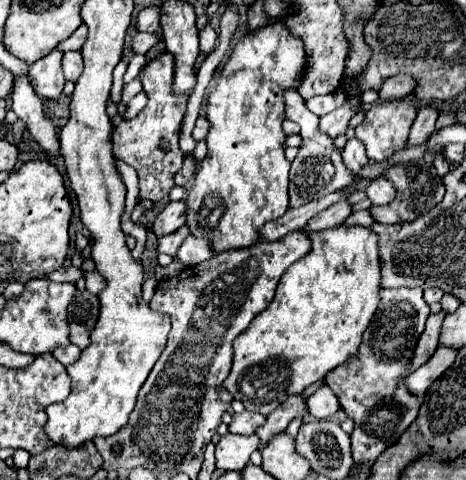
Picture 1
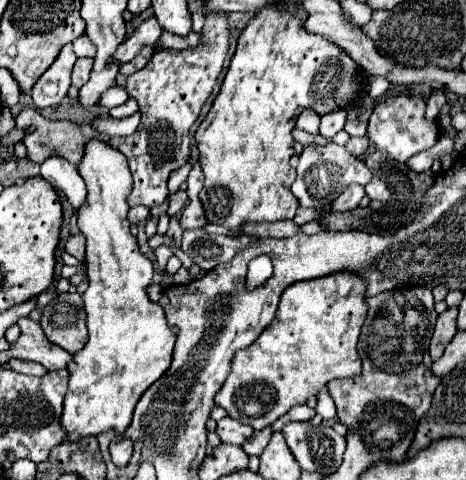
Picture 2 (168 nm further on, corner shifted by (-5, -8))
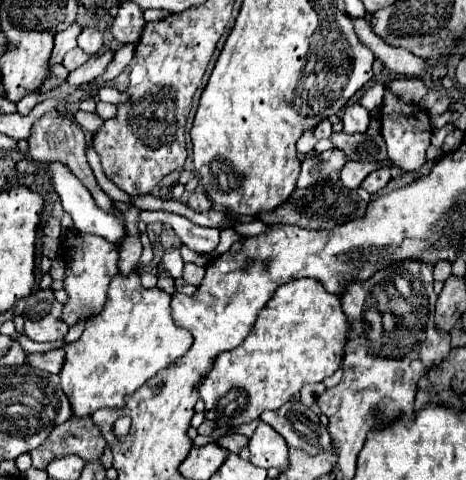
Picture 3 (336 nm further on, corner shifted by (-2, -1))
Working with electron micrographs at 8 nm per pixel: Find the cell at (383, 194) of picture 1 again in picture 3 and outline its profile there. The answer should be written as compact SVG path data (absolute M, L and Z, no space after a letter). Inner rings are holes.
M382 167L382 169L378 169L378 171L374 171L374 173L370 173L364 181L362 181L362 189L366 189L370 195L374 195L376 191L380 191L382 187L386 187L388 185L388 181L390 181L390 169L388 167Z

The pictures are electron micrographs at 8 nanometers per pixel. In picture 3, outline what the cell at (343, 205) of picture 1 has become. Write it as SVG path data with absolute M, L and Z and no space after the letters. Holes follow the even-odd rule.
M350 161L342 167L340 171L340 179L344 183L346 189L358 189L360 183L364 181L364 177L372 171L376 171L380 167L380 163L358 163L358 161Z

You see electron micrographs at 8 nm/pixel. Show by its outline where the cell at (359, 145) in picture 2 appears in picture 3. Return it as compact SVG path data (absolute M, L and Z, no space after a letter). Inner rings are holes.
M352 103L346 107L342 115L342 123L346 133L364 133L370 123L370 111L364 109L360 103Z

